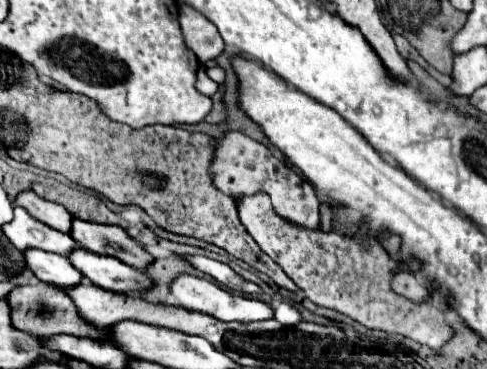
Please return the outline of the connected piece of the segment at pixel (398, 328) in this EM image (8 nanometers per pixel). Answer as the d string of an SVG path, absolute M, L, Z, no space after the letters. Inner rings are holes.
M263 193L239 197L235 203L247 233L313 303L335 309L369 329L397 333L433 349L439 349L449 341L449 337L453 337L453 329L445 323L443 311L433 307L431 299L417 305L391 291L393 261L377 241L369 239L363 247L359 241L345 239L335 231L323 233L317 229L317 233L313 233L311 229L301 229L289 221L281 221L281 217L273 213L269 197Z

